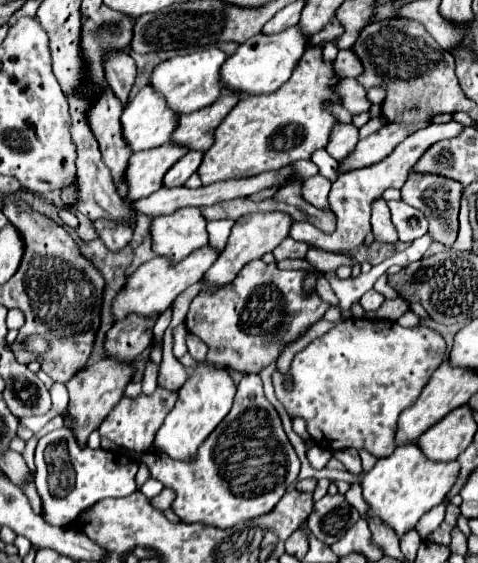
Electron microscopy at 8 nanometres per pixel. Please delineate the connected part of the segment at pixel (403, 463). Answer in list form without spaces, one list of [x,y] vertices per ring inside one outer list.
[[[409,444],[409,448],[399,446],[387,458],[377,460],[377,464],[363,476],[363,498],[369,504],[369,518],[379,518],[385,526],[391,526],[397,538],[403,538],[405,532],[413,530],[423,514],[427,514],[433,506],[441,504],[453,486],[459,472],[459,464],[453,462],[429,462],[417,444]]]

